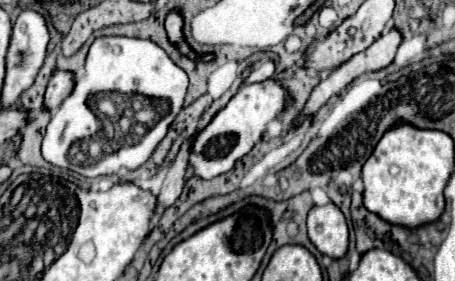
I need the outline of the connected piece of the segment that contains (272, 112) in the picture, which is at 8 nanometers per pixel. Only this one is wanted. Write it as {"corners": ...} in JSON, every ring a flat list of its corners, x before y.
{"corners":[[274,78,260,84,242,86,236,96,232,96,232,100,210,120,210,124,200,130,200,136,192,140,192,156,188,156,188,164,194,168,194,176,210,180,232,170,236,160,248,154,252,146,266,134,266,124,282,114,284,100,286,94]]}

